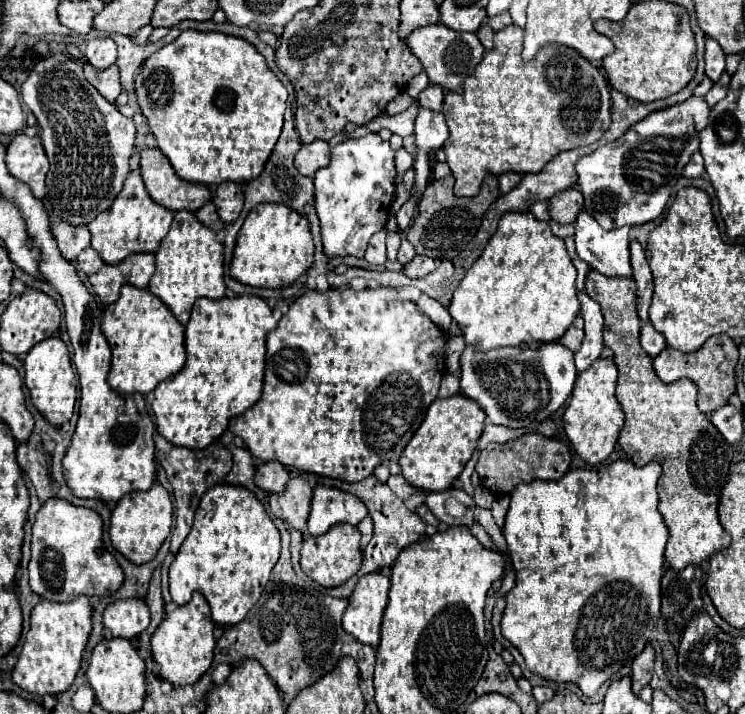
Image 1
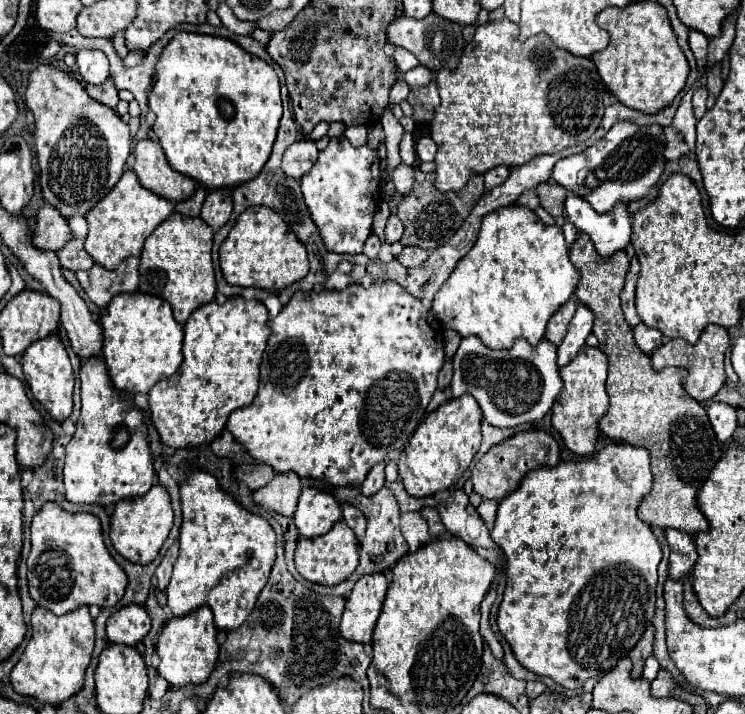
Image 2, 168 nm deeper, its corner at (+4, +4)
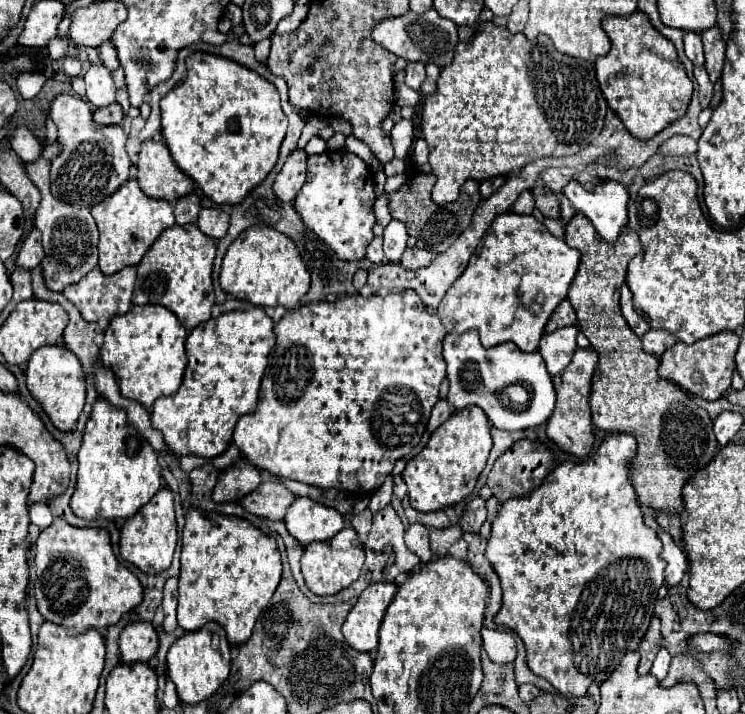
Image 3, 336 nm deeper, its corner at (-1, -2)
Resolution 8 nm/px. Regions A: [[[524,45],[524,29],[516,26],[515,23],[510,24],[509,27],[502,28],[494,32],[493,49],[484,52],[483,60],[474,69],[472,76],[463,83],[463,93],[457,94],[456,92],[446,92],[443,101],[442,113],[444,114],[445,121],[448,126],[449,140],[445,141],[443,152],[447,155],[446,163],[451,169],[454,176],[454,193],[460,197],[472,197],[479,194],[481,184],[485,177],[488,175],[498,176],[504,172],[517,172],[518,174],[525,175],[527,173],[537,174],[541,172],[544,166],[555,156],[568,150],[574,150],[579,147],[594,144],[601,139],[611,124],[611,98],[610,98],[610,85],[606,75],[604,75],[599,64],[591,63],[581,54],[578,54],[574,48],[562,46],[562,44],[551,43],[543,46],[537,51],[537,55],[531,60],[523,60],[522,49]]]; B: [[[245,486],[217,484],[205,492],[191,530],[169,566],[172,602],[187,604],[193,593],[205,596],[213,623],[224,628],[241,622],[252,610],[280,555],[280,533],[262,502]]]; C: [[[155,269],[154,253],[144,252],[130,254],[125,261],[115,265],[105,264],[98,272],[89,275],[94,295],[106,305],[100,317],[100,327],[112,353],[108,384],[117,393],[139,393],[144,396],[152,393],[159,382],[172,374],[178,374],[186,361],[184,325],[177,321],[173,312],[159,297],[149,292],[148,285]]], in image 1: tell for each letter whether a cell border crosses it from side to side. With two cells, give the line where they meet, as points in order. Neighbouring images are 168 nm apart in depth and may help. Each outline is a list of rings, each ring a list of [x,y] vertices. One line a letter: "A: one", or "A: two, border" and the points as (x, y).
A: one
B: one
C: two, border (147, 289), (132, 283), (125, 283), (119, 289), (117, 298), (106, 305)

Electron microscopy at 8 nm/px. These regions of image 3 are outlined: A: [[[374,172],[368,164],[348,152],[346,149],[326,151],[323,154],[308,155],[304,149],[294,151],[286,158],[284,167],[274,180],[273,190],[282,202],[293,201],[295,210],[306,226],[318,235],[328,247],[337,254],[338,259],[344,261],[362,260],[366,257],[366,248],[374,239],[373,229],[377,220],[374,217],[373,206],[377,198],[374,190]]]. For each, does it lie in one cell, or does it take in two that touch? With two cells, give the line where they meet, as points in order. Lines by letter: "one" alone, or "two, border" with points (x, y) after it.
A: two, border (309, 155), (307, 157), (305, 180), (293, 201)

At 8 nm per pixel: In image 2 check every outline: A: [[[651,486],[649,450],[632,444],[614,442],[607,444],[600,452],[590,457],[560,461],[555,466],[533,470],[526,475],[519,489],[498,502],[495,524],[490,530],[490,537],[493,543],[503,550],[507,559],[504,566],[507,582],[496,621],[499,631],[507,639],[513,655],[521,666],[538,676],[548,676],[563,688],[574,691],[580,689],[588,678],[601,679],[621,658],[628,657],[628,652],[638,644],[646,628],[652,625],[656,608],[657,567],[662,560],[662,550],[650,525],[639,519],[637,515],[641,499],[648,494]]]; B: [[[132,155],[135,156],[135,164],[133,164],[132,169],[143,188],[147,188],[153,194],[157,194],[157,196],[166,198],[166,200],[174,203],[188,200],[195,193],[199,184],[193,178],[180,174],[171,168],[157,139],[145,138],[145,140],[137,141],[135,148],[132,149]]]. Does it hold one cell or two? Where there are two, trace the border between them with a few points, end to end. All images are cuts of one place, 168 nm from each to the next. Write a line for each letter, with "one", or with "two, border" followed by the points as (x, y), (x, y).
A: one
B: one

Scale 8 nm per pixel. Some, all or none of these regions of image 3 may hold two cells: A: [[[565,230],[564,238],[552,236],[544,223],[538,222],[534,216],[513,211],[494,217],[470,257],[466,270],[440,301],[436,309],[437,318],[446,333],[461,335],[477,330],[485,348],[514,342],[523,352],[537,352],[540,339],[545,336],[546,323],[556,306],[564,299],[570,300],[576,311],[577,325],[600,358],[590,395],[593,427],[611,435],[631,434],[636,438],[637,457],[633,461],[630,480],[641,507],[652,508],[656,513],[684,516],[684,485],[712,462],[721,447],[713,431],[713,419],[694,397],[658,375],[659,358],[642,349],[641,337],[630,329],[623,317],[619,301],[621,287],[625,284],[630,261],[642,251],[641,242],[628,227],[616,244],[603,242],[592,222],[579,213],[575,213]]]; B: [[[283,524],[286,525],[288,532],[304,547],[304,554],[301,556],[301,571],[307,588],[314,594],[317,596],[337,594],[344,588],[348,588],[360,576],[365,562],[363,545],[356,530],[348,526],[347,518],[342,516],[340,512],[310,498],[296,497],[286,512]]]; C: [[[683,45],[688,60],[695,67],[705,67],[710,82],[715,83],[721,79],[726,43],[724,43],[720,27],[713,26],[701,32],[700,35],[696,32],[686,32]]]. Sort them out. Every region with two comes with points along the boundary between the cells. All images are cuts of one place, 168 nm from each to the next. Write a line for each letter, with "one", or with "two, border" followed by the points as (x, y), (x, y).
A: two, border (562, 238), (574, 247), (580, 255), (577, 272), (569, 285), (567, 298)
B: two, border (347, 526), (344, 526), (328, 539), (314, 540), (304, 547)
C: two, border (700, 35), (703, 51), (705, 66)

